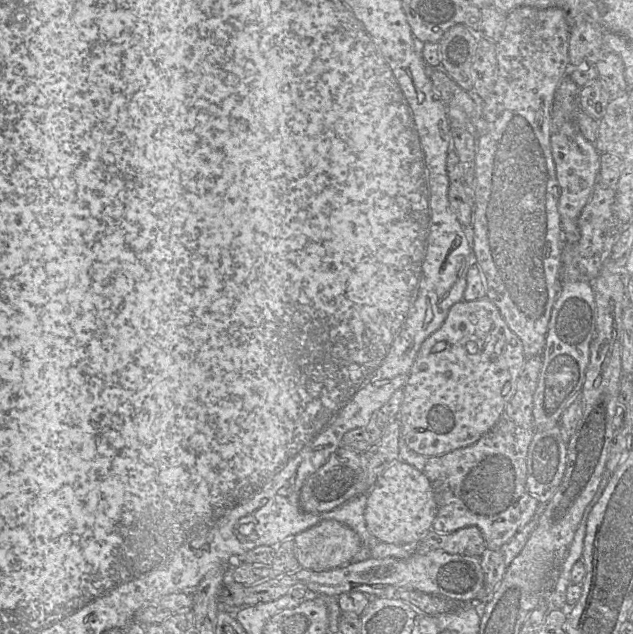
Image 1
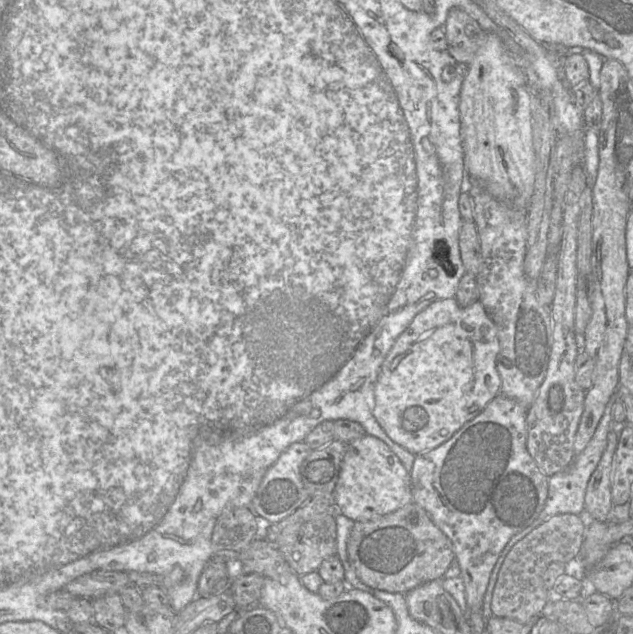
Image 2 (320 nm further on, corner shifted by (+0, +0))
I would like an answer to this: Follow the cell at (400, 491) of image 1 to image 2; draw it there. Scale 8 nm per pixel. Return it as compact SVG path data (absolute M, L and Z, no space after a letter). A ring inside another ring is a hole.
M369 434L348 443L333 495L341 513L355 522L391 513L413 502L410 473L384 441Z

